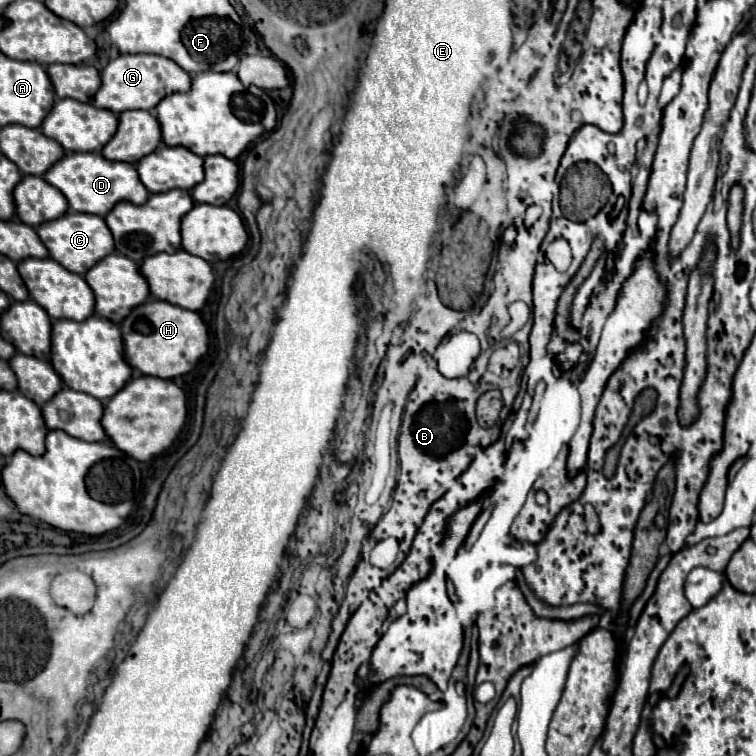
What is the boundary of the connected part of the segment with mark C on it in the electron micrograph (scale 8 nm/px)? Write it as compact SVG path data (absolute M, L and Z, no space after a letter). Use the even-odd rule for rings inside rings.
M68 211L60 219L42 223L36 231L42 243L48 247L50 257L64 265L68 271L78 275L86 275L88 269L92 269L100 259L112 253L112 233L108 231L108 227L104 227L104 219L98 215Z

